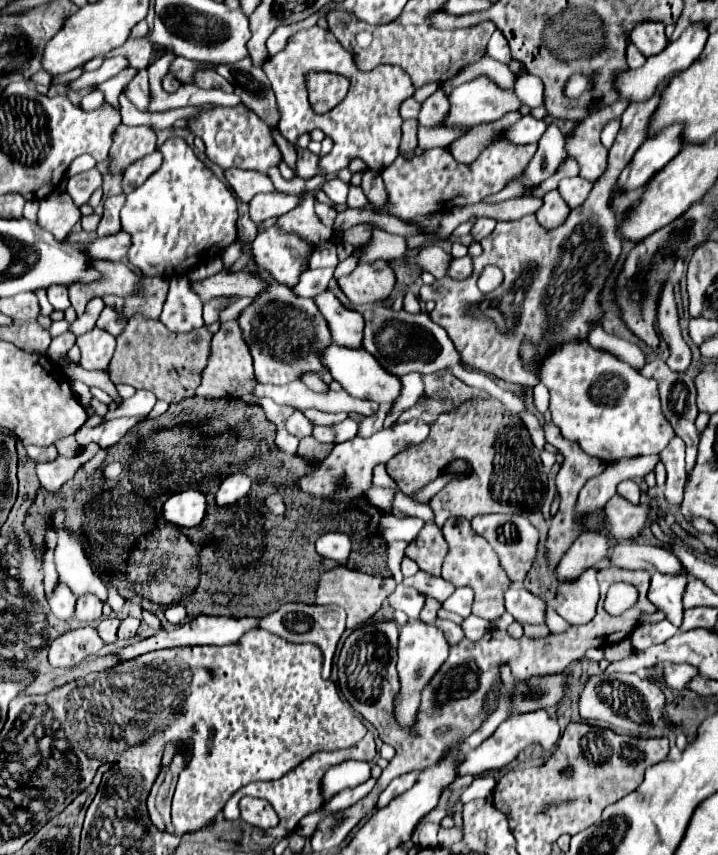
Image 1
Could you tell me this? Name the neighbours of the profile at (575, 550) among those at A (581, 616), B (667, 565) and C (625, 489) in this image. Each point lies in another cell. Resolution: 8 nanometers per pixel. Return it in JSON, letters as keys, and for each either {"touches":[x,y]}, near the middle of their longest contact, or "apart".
{"A":{"touches":[579,576]},"B":{"touches":[609,552]},"C":"apart"}

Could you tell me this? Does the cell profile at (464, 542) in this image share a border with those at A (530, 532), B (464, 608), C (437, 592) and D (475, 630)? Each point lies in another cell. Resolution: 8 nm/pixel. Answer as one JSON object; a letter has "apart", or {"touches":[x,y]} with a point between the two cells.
{"A":{"touches":[493,549]},"B":{"touches":[473,595]},"C":{"touches":[447,581]},"D":{"touches":[482,618]}}

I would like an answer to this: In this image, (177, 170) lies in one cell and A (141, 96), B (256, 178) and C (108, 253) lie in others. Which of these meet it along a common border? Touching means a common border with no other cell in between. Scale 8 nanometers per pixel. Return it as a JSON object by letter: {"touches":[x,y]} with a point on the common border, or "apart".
{"A":"apart","B":{"touches":[232,192]},"C":{"touches":[131,242]}}

